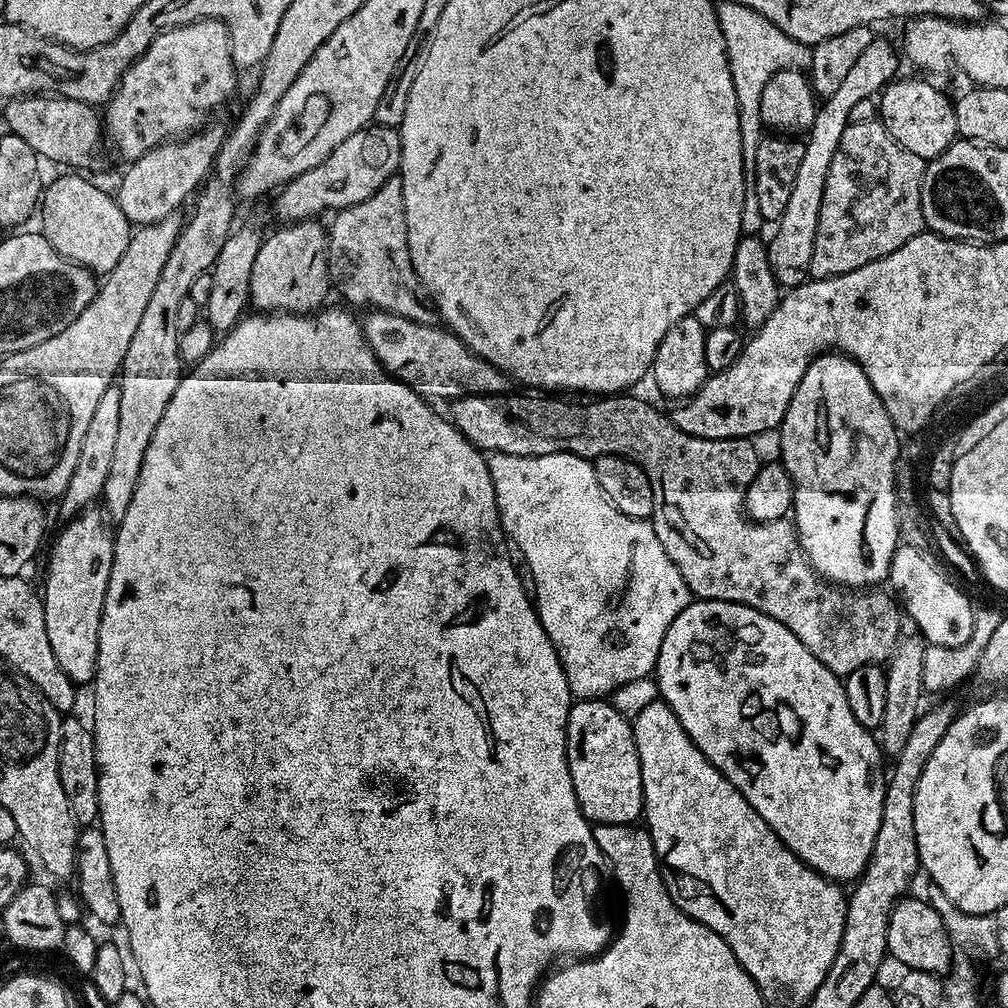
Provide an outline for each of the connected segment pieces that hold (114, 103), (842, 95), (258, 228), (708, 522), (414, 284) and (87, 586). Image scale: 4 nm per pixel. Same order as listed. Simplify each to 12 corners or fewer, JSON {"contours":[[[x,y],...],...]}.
{"contours":[[[221,20],[166,30],[102,112],[137,160],[236,92]],[[873,38],[806,131],[790,202],[767,241],[781,289],[809,279],[826,174],[863,100],[897,79]],[[233,227],[212,267],[202,316],[219,334],[249,307],[266,228]],[[617,394],[460,396],[485,454],[621,456],[693,597],[782,622],[847,678],[891,657],[887,591],[821,580],[744,499],[751,439]],[[399,175],[326,228],[350,303],[418,324],[434,312],[410,262]],[[71,517],[42,587],[62,674],[96,679],[113,529]]]}

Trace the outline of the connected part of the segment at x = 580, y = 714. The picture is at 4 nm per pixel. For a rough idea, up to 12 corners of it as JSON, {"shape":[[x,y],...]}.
{"shape":[[607,699],[568,711],[568,769],[595,824],[636,824],[642,770]]}

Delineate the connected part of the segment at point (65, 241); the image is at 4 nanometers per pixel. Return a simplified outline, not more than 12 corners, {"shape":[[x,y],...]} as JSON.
{"shape":[[87,175],[45,187],[39,227],[58,254],[106,274],[134,226]]}

